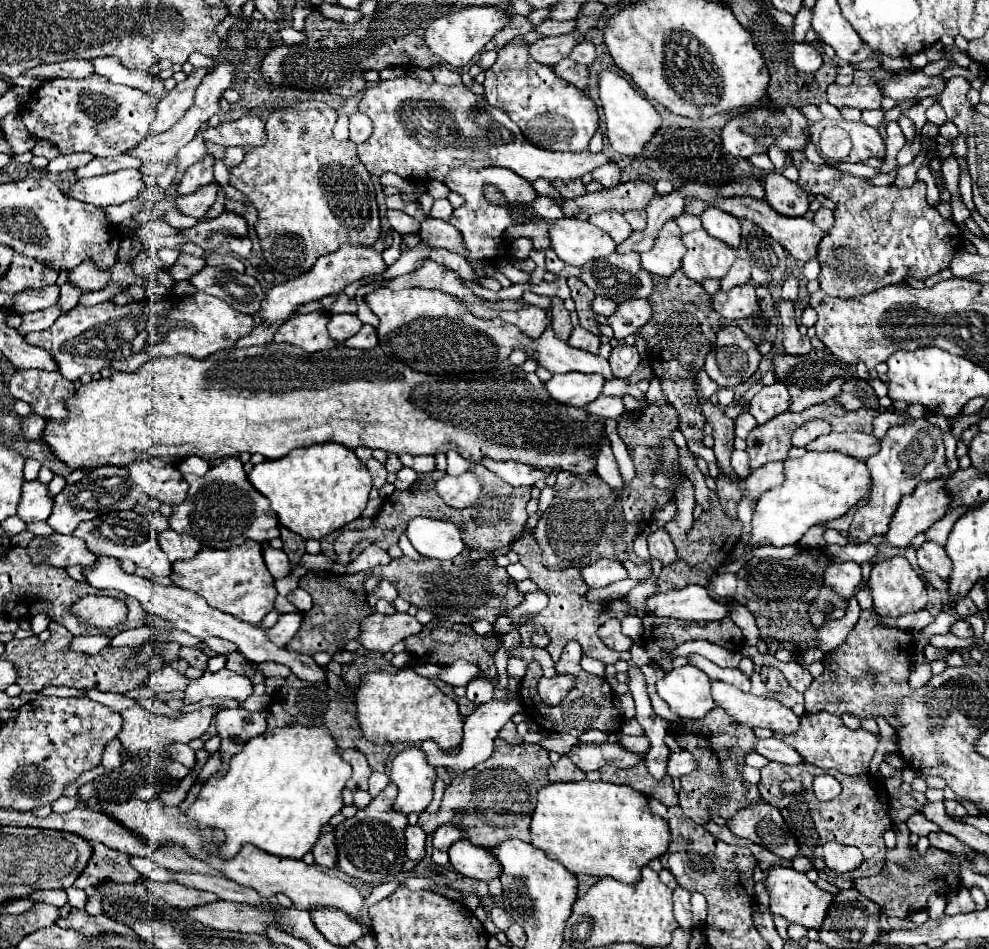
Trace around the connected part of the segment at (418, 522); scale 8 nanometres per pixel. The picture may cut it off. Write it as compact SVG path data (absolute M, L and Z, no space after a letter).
M415 517L407 527L407 537L421 555L441 561L457 557L465 547L459 529L451 521Z

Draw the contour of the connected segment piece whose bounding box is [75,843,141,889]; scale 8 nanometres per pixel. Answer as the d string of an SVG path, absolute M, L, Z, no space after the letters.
M103 843L93 845L93 859L77 879L77 889L95 887L101 881L117 881L117 883L135 883L141 879L141 873L131 867L131 855L111 849Z

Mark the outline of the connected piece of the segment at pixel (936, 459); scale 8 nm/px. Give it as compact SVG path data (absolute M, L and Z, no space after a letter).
M895 411L905 421L887 431L881 439L879 451L867 459L867 467L871 473L871 495L865 507L859 507L849 533L859 541L867 541L871 535L885 535L889 527L889 515L897 509L897 503L903 495L915 491L915 487L923 481L931 481L935 477L949 477L947 455L943 445L943 431L937 425L931 425L925 417L913 419L905 411Z

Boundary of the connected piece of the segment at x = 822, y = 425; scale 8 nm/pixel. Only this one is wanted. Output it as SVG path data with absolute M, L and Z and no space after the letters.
M813 419L813 421L803 423L803 425L793 433L791 443L793 443L793 447L807 447L807 443L811 443L813 439L817 439L819 435L825 435L825 433L829 433L829 431L831 431L829 423L825 423L825 421L821 421L821 419Z

